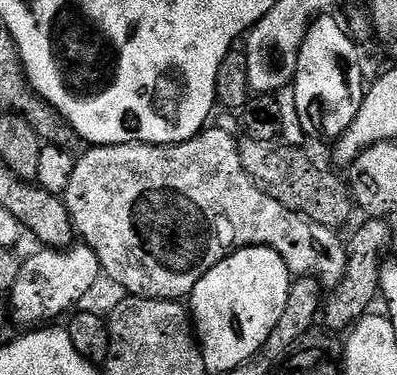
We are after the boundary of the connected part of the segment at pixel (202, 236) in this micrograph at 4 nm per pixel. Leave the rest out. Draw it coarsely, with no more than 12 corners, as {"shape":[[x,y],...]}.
{"shape":[[237,137],[89,146],[62,198],[129,296],[183,300],[235,247],[328,289],[348,249]]}

